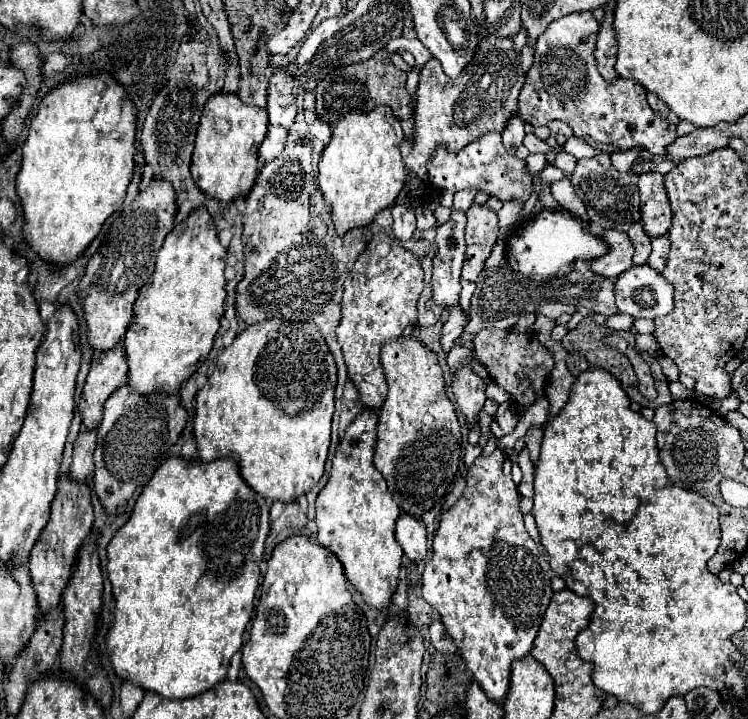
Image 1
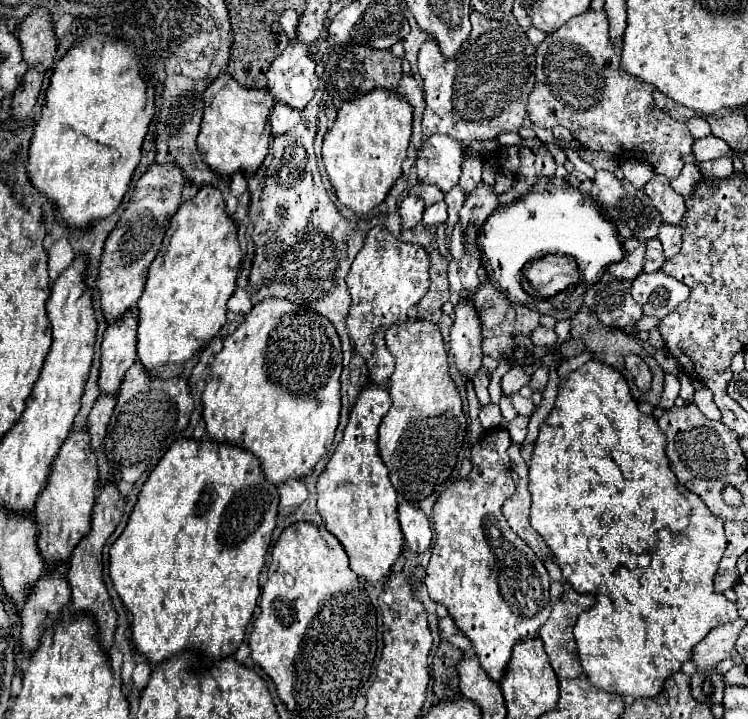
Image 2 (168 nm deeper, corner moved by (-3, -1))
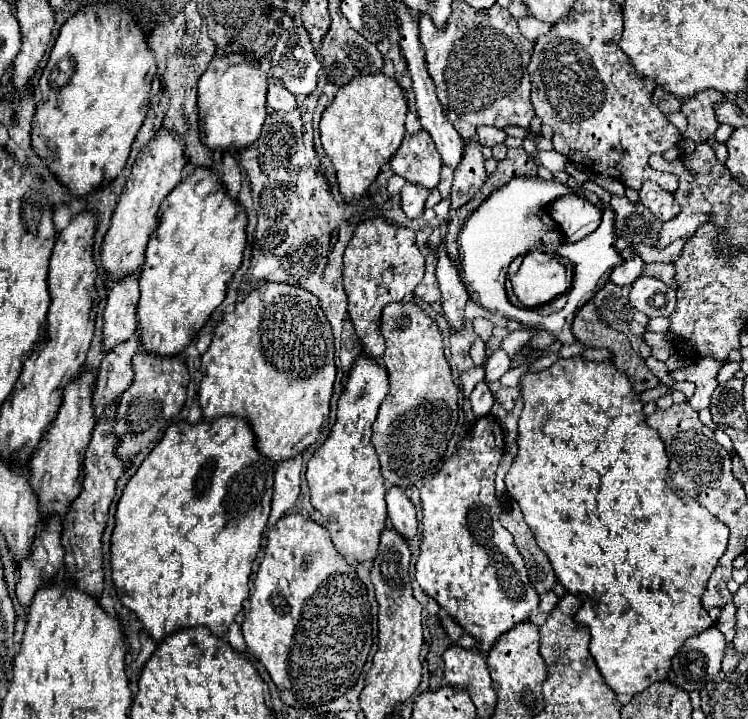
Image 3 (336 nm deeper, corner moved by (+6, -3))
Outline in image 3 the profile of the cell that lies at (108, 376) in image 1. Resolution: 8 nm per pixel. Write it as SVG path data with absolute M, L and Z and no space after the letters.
M139 270L109 286L109 300L103 312L103 350L109 352L119 342L125 342L137 330L139 302Z

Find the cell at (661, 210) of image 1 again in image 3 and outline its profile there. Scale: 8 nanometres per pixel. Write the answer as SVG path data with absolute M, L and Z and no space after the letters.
M643 182L639 192L639 202L647 206L661 222L667 222L679 214L679 204L671 192L663 190L655 182Z

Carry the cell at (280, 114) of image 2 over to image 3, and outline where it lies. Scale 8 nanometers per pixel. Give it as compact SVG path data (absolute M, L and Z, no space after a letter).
M269 78L269 94L267 94L267 106L269 110L293 110L295 108L295 96L279 84L279 80Z

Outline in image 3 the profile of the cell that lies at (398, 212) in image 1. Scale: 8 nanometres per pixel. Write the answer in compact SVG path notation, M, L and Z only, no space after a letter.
M407 182L401 190L401 208L409 218L417 218L423 214L423 204L429 196L429 190L419 186L419 184L411 184Z

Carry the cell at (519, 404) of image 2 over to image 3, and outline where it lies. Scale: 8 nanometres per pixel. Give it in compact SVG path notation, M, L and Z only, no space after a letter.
M583 356L573 358L559 358L553 366L547 370L541 370L537 374L527 372L521 378L523 384L523 412L519 416L519 436L517 436L517 456L513 466L509 468L505 476L505 486L509 496L513 496L523 512L523 518L527 526L531 528L539 548L547 554L549 562L553 564L553 570L557 574L557 580L567 588L571 594L587 594L587 602L579 608L575 620L579 624L585 624L589 628L591 640L589 640L589 652L597 662L597 668L601 670L605 682L613 688L613 692L623 694L637 694L649 688L653 682L667 680L671 670L671 660L677 654L677 650L685 644L687 638L701 634L703 630L713 626L713 620L701 606L701 596L707 586L707 580L711 572L715 570L719 558L723 556L729 540L729 528L719 522L707 508L703 508L697 500L687 496L685 492L671 486L671 478L667 474L669 458L665 454L665 446L659 438L659 434L645 424L643 414L643 402L641 396L631 388L629 378L619 372L611 362L591 362Z

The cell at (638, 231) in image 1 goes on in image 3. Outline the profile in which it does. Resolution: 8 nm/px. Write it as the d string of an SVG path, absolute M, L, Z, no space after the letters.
M653 262L653 264L647 264L645 270L643 270L645 276L655 276L657 280L665 282L667 286L671 288L679 288L679 284L675 284L675 268L671 264L663 264L663 262Z

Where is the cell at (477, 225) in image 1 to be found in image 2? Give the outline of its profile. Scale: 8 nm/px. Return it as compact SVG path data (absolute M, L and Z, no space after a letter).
M484 184L478 186L472 194L466 196L466 202L460 210L460 230L464 234L464 230L468 226L476 226L476 230L480 230L480 226L486 222L486 218L496 212L500 206L498 196L494 194L492 188L486 188Z

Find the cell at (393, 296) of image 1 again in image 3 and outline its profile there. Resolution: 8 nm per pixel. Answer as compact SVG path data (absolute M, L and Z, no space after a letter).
M381 216L369 218L355 228L353 238L345 248L343 266L345 292L349 296L349 316L357 336L361 338L363 352L369 358L381 360L385 352L385 340L379 330L381 310L389 302L407 302L425 272L425 258L415 244L415 232Z

